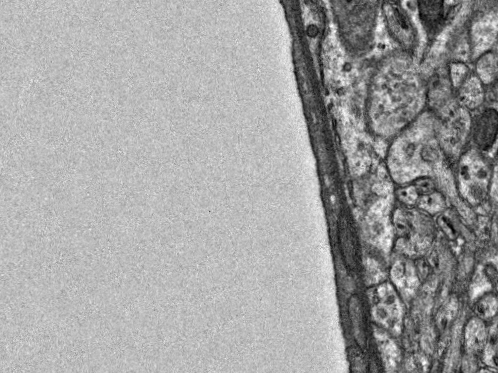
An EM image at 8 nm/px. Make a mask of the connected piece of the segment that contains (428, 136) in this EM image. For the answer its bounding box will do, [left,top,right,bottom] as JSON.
[386,108,477,229]

